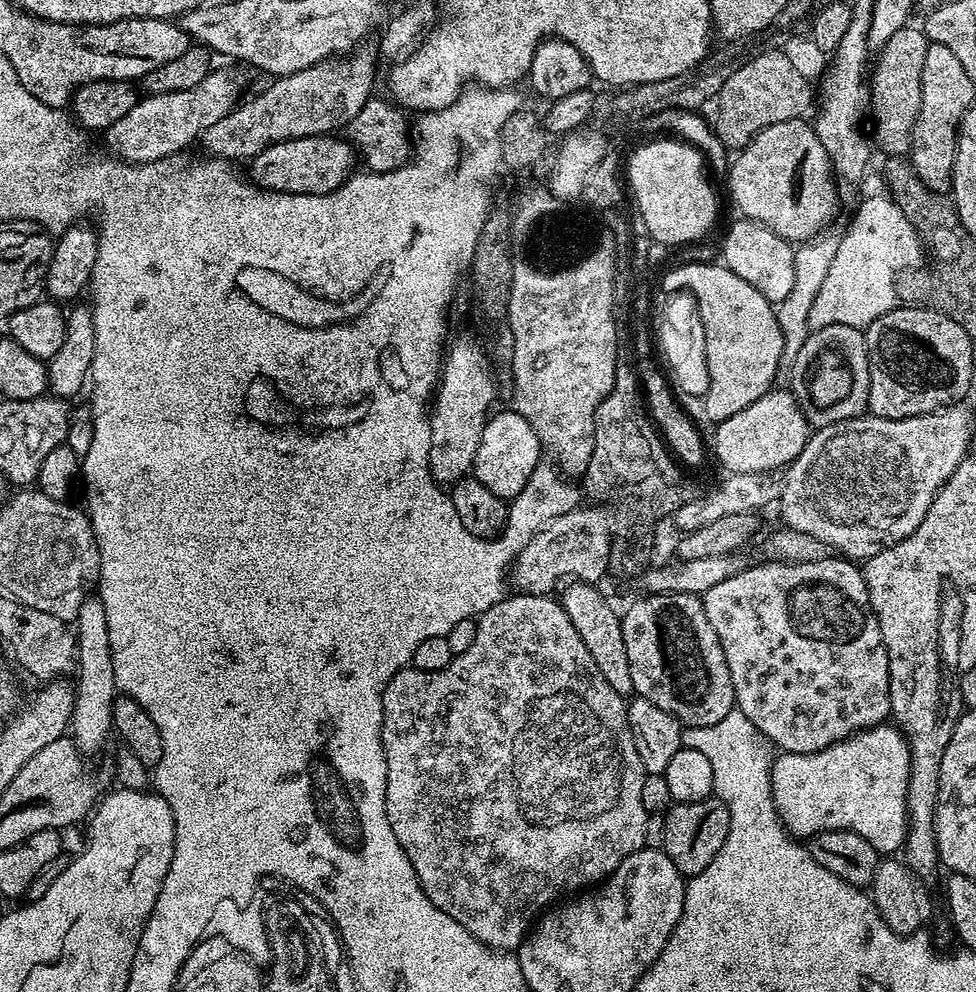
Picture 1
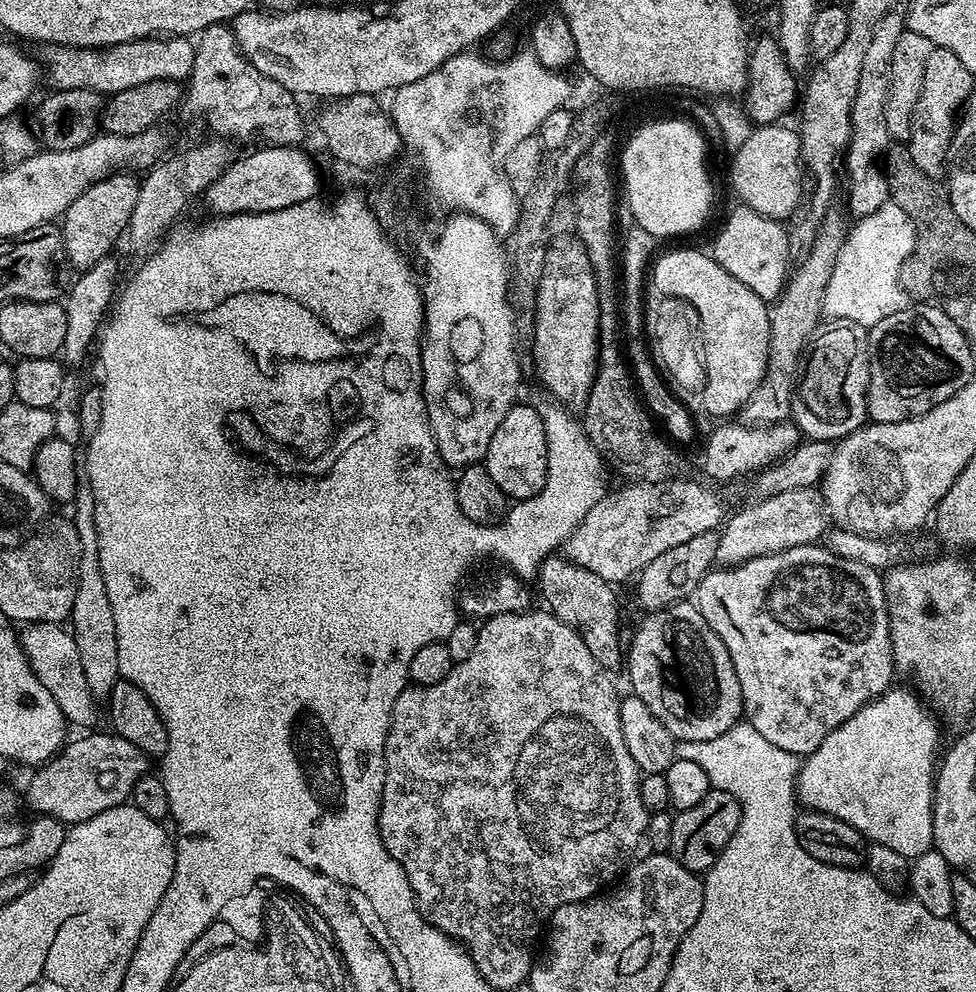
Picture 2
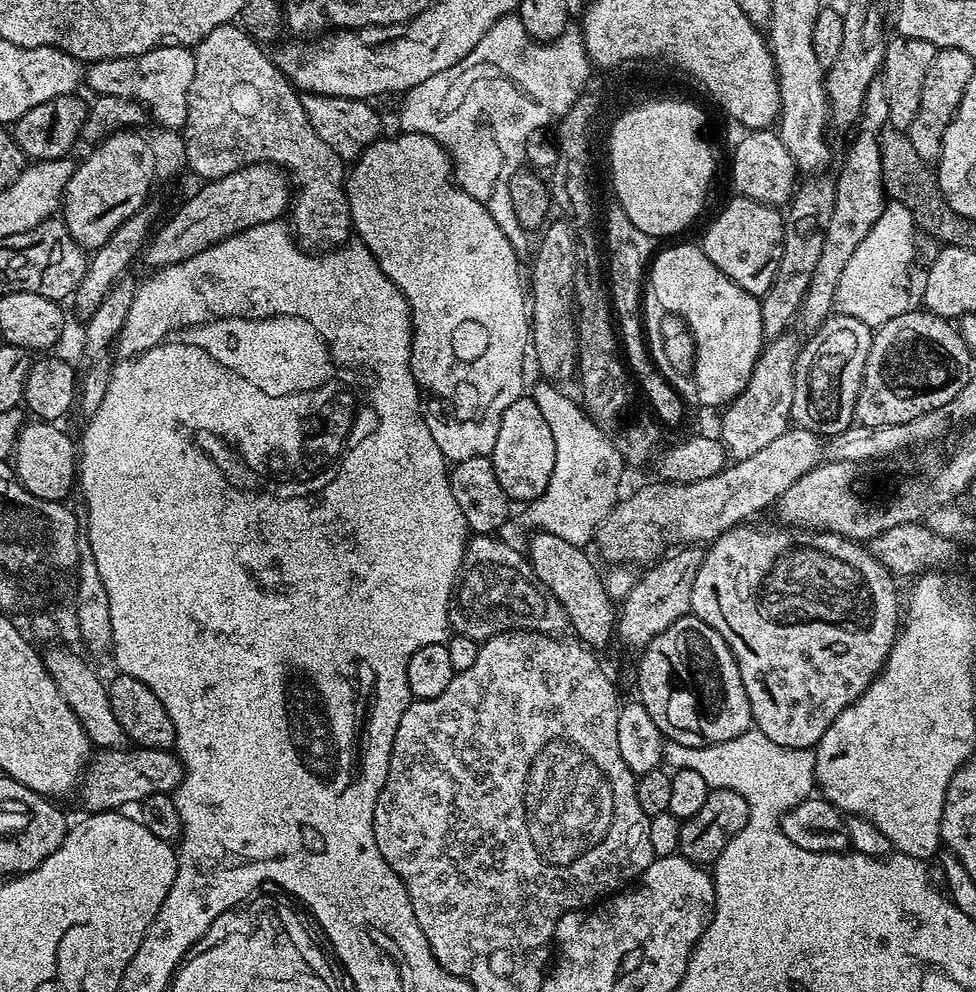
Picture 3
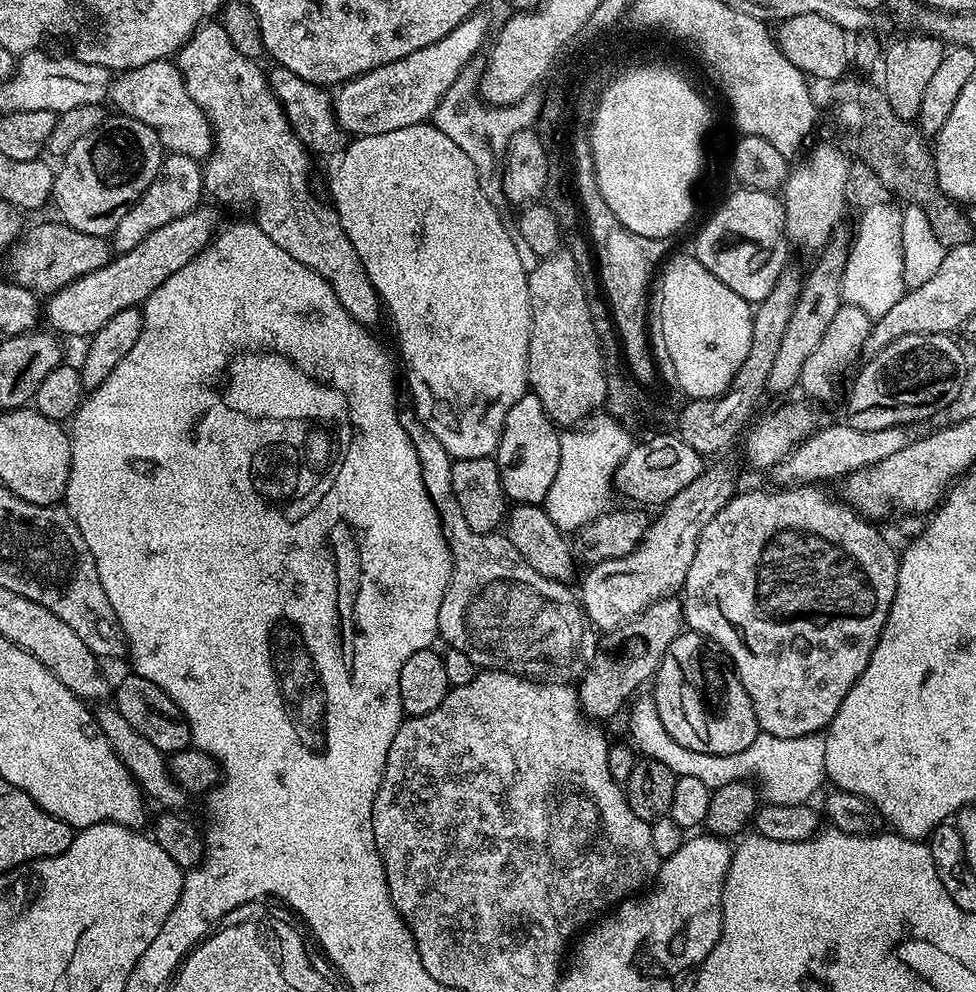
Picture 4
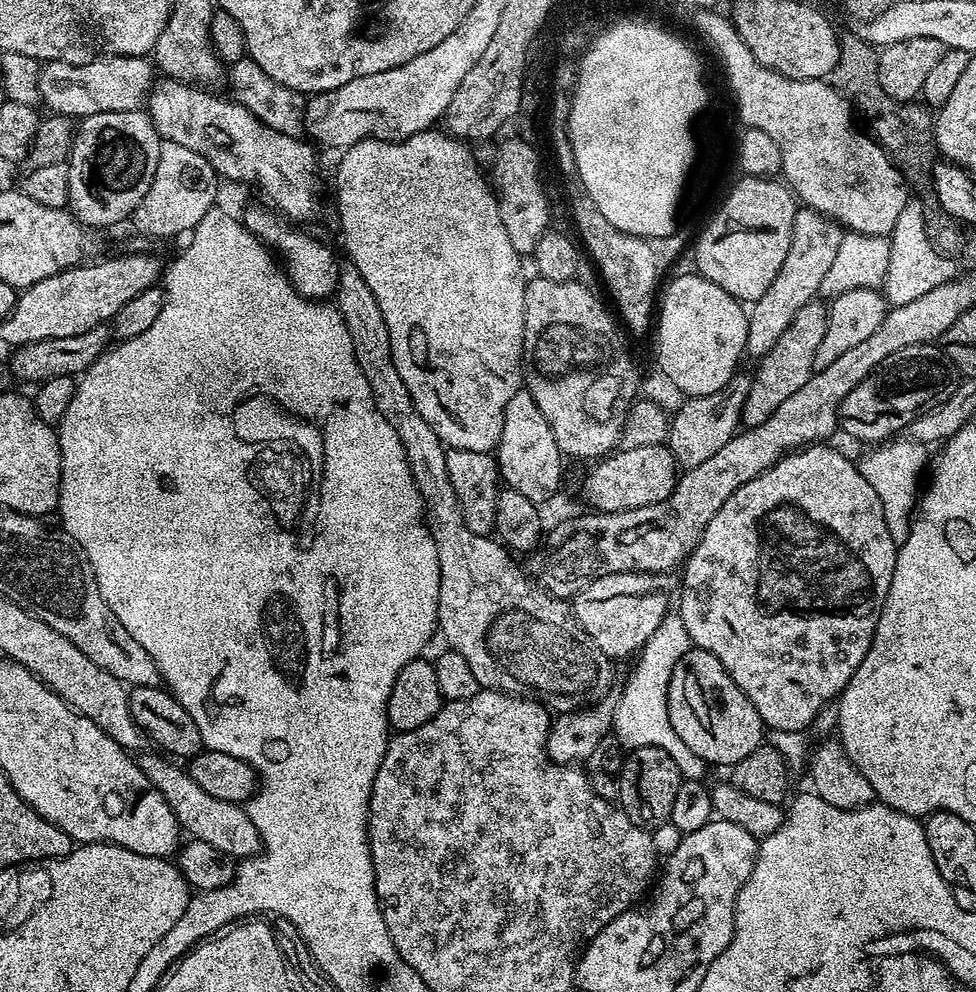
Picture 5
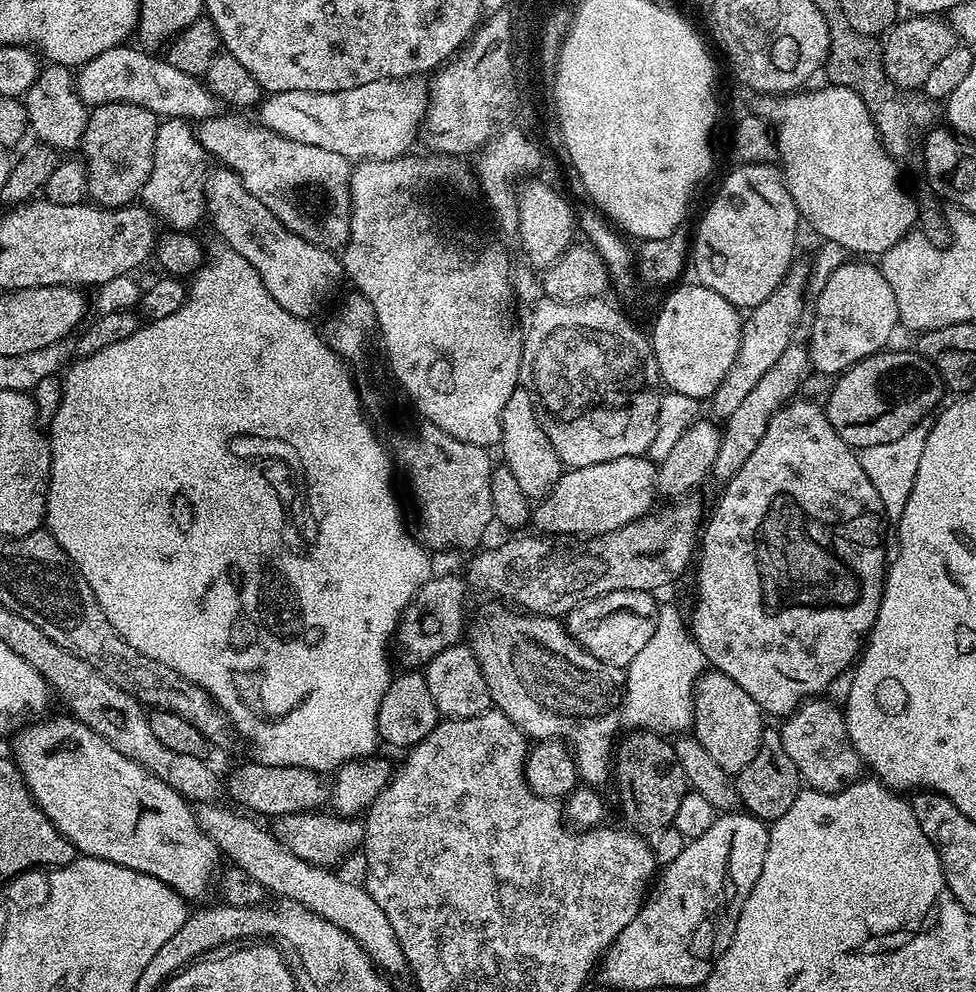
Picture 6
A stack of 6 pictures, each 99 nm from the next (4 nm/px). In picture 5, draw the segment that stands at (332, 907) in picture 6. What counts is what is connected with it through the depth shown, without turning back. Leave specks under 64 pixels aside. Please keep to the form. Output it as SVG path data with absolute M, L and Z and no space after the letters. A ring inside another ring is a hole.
M155 755L139 757L142 774L146 774L146 778L150 778L162 798L170 802L170 810L174 810L181 829L191 839L210 842L214 850L222 850L233 858L247 858L261 851L258 830L254 822L250 822L247 811L241 805L222 802L222 798L213 798L211 794L206 794L206 790L202 790L202 786L198 786L198 782L194 782L194 778L190 778L181 765L180 768L176 765L179 763L173 762L165 755Z

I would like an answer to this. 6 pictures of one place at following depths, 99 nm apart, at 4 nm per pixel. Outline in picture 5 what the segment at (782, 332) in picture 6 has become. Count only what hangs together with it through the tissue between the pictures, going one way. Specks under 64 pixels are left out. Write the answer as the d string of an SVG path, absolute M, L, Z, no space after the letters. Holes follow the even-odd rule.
M801 207L794 218L794 226L790 234L790 250L786 250L786 262L782 262L782 270L774 274L774 282L751 305L748 312L748 337L746 352L750 357L759 358L767 354L770 346L782 338L786 326L790 326L794 314L802 310L811 300L817 299L822 278L830 271L830 266L838 254L838 246L842 246L844 232L835 220L815 212L813 208Z

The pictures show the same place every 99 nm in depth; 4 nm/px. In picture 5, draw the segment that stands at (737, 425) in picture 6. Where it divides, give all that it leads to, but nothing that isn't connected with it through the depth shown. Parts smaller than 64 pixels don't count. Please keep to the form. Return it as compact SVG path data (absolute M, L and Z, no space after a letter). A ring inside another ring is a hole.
M820 298L811 300L798 310L798 314L794 314L790 326L782 332L782 338L770 346L766 355L759 357L757 364L760 365L756 372L751 373L752 386L744 403L742 424L745 429L766 422L766 418L770 418L770 414L774 414L774 410L790 398L790 394L795 394L800 387L806 386L806 382L810 382L813 372L817 371L816 355L818 346L822 346L822 338L826 338L827 325L828 304Z

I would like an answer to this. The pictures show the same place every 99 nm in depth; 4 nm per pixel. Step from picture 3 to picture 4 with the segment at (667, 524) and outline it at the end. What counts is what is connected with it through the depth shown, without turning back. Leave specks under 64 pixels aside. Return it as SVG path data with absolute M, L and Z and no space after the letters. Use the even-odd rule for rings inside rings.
M846 422L832 424L817 428L816 433L795 448L795 450L781 460L774 469L776 484L780 486L795 486L798 484L816 484L828 482L824 480L839 481L852 472L865 468L874 462L880 462L882 458L890 458L890 454L898 454L914 440L907 427L887 428L886 430L858 430Z

